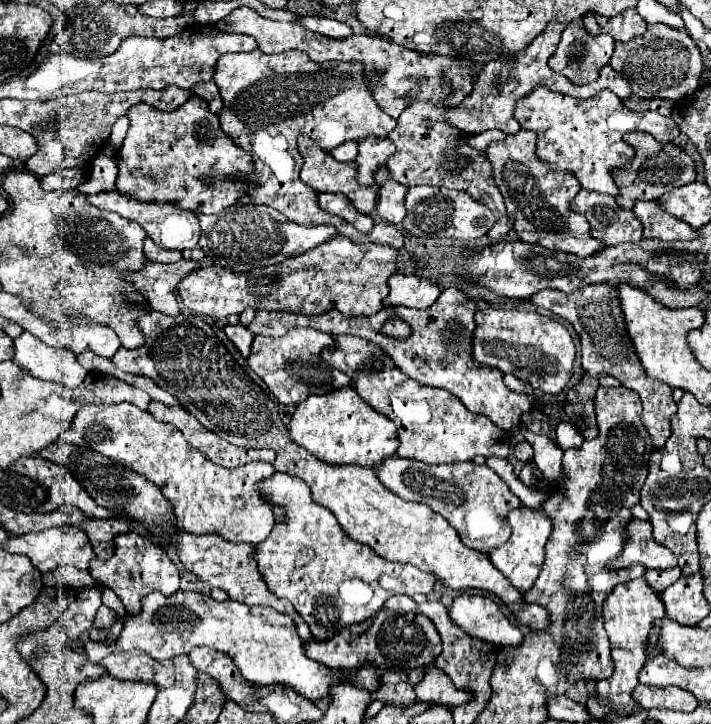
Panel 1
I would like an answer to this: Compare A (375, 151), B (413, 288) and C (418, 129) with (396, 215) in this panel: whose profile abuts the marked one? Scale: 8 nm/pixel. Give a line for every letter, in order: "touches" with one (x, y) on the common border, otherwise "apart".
A: touches (376, 177)
B: apart
C: touches (394, 180)

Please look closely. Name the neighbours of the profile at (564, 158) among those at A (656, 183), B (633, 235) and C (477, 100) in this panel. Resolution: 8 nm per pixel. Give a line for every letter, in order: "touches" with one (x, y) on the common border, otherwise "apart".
A: touches (632, 151)
B: touches (598, 191)
C: touches (564, 94)

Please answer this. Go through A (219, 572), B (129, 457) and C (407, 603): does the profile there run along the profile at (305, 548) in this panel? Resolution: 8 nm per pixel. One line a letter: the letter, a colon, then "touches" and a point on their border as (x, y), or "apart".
A: touches (280, 597)
B: touches (260, 496)
C: touches (395, 595)

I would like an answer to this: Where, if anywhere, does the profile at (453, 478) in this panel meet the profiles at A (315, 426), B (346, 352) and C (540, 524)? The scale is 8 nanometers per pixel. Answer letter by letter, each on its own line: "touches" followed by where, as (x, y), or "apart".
A: touches (384, 461)
B: touches (430, 463)
C: touches (509, 527)

